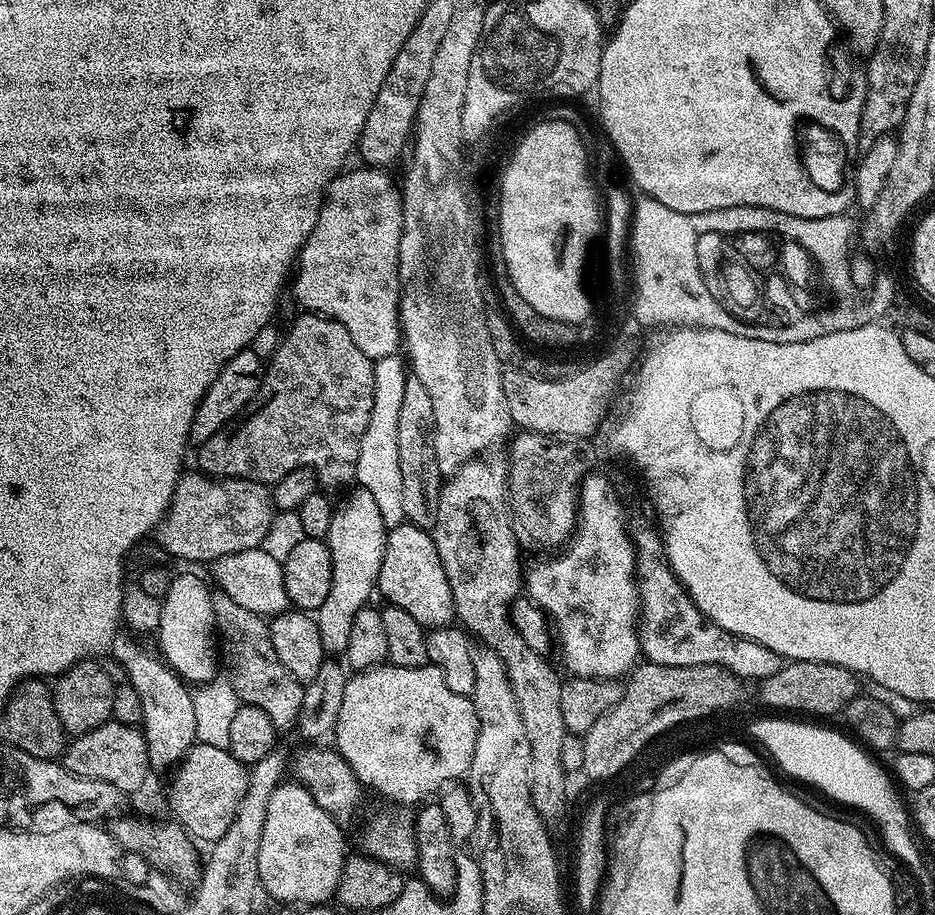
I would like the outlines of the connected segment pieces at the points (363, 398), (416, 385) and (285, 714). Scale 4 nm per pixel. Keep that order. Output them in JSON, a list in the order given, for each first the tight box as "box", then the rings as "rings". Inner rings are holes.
[{"box":[195,312,374,489],"rings":[[[315,312],[300,315],[304,316],[293,322],[288,337],[285,335],[279,341],[279,347],[267,361],[259,403],[243,418],[218,430],[210,442],[199,445],[195,467],[205,476],[257,480],[271,486],[295,468],[310,468],[325,489],[355,481],[358,450],[370,422],[370,410],[374,410],[374,362],[354,346],[354,338],[350,338],[346,326]]]},{"box":[398,375,442,530],"rings":[[[409,375],[406,382],[406,394],[402,394],[402,411],[398,414],[398,466],[402,470],[402,510],[407,523],[429,530],[436,525],[438,498],[442,487],[440,467],[434,450],[435,437],[436,423],[434,422],[434,406],[430,403],[430,394],[427,393],[426,386],[418,382],[416,376]]]},{"box":[212,590,304,730],"rings":[[[219,590],[212,593],[212,605],[216,615],[218,652],[222,657],[223,671],[224,668],[228,671],[226,679],[234,690],[234,694],[238,696],[241,704],[258,706],[258,710],[262,710],[270,718],[270,722],[274,724],[277,730],[283,730],[283,728],[291,729],[302,710],[304,685],[299,684],[292,677],[290,670],[286,670],[286,666],[282,666],[282,662],[278,662],[278,653],[274,651],[274,642],[270,642],[269,621],[265,617],[238,606],[238,602],[234,602],[234,598],[230,598],[230,594]]]}]

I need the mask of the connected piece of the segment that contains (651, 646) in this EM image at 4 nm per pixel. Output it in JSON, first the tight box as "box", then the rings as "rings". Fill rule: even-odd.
{"box":[635,527,782,682],"rings":[[[655,527],[635,529],[636,546],[636,578],[640,585],[640,651],[645,661],[662,666],[706,666],[717,664],[719,668],[730,670],[741,681],[759,682],[770,678],[782,667],[782,657],[774,654],[766,646],[741,636],[722,630],[717,624],[706,619],[698,610],[698,606],[688,596],[687,590],[680,585],[680,579],[672,572],[668,558],[664,554],[663,539]]]}

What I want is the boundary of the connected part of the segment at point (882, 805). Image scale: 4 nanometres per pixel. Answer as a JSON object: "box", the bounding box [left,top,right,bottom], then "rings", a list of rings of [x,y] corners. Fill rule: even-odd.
{"box":[748,718,914,836],"rings":[[[796,718],[780,719],[784,720],[756,720],[748,732],[794,779],[813,784],[817,793],[837,805],[861,808],[868,820],[878,818],[880,822],[876,828],[881,836],[888,833],[888,820],[902,820],[902,824],[907,824],[906,830],[914,830],[909,809],[900,801],[901,793],[893,777],[885,769],[884,773],[855,739],[847,740],[840,732],[819,728],[816,722],[799,724]]]}

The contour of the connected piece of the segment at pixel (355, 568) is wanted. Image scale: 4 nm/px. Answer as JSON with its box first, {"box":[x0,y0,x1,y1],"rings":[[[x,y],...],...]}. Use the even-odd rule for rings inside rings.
{"box":[315,487,388,658],"rings":[[[353,487],[348,497],[332,510],[330,530],[326,543],[330,550],[330,594],[326,602],[315,610],[318,634],[322,637],[322,646],[329,657],[336,658],[347,653],[350,642],[350,629],[354,626],[354,614],[369,603],[368,600],[377,591],[382,570],[382,554],[386,554],[388,528],[382,522],[382,513],[374,502],[370,490]]]}

